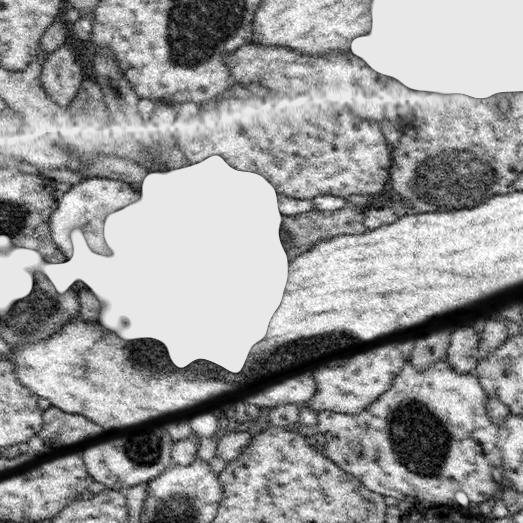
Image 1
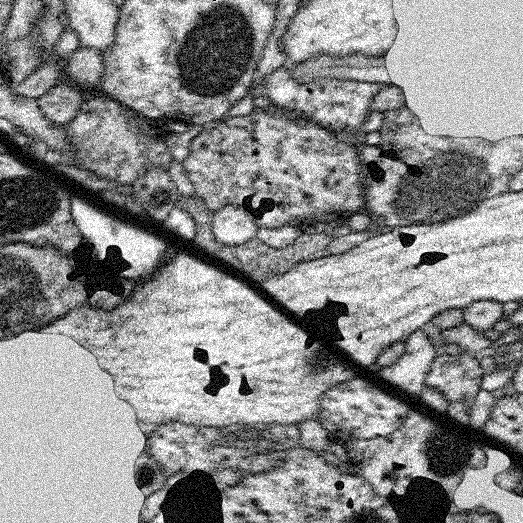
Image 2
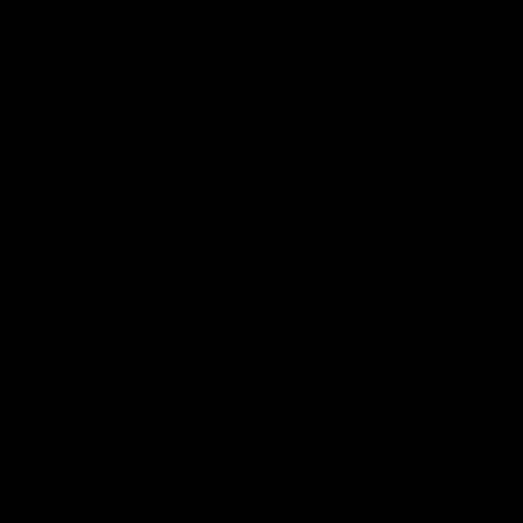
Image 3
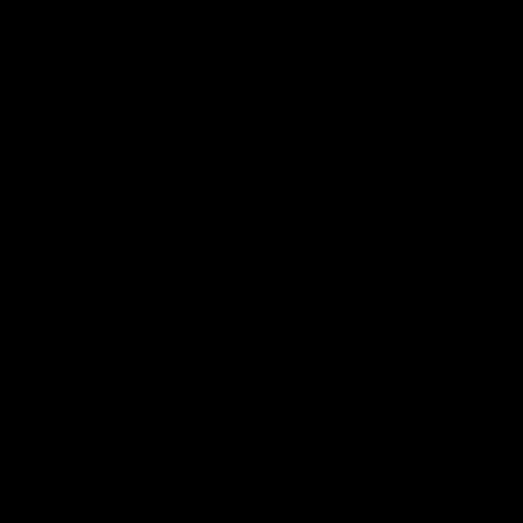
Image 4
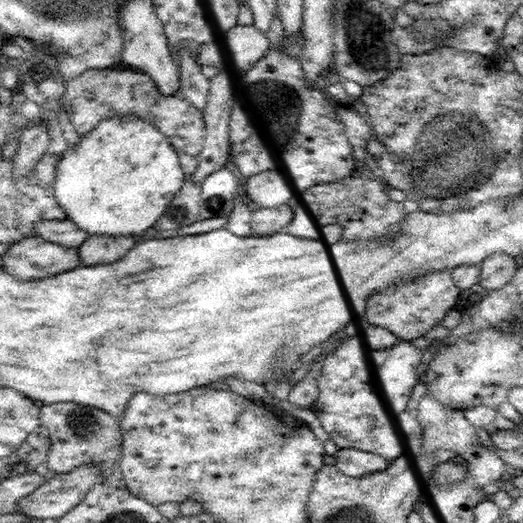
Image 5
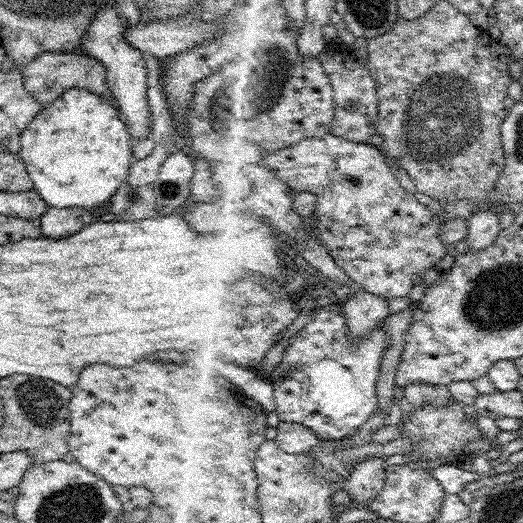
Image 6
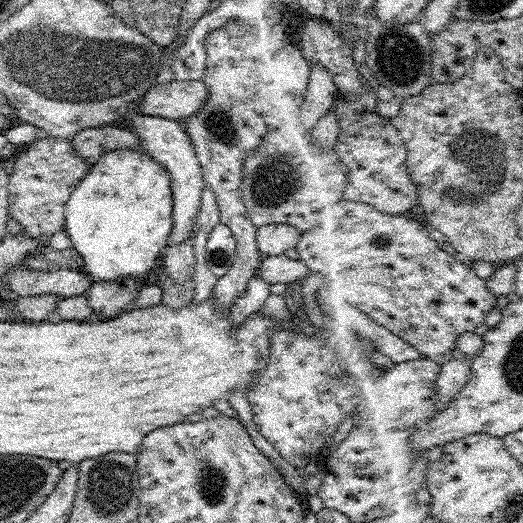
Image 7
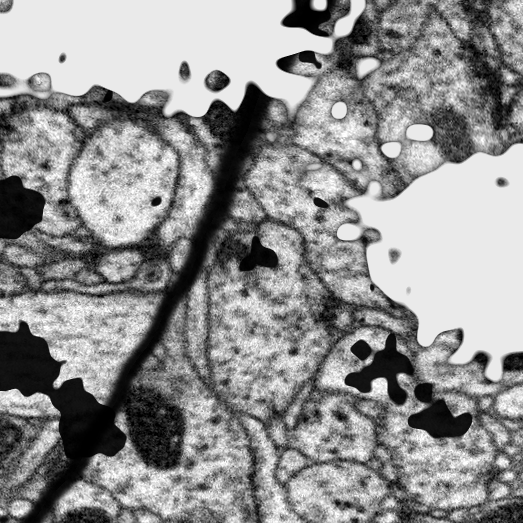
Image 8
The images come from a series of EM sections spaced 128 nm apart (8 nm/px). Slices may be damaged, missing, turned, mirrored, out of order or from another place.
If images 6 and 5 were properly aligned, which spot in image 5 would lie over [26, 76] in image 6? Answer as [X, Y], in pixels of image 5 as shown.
[67, 95]

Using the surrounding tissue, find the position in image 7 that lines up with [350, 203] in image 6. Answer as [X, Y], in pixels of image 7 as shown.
[384, 267]

